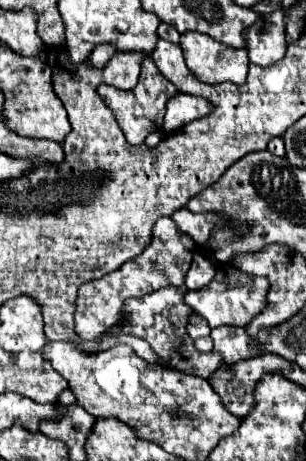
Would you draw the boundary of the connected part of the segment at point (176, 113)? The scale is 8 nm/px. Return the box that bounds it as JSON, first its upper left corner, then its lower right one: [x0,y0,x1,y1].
[163,94,213,132]

